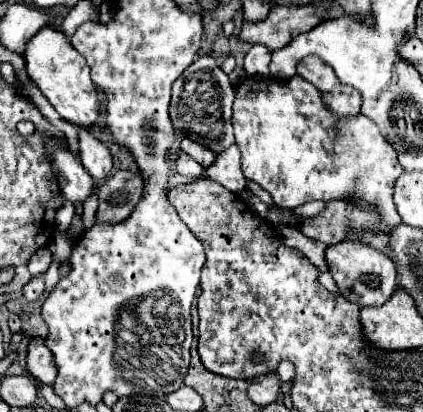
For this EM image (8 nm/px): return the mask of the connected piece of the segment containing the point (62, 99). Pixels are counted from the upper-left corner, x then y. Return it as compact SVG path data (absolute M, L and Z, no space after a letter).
M46 27L42 33L32 37L32 47L26 47L24 53L28 77L38 85L50 105L58 111L58 115L78 127L92 129L98 119L100 101L96 93L96 85L90 79L90 67L80 57L80 53L70 45L70 39L56 27Z

